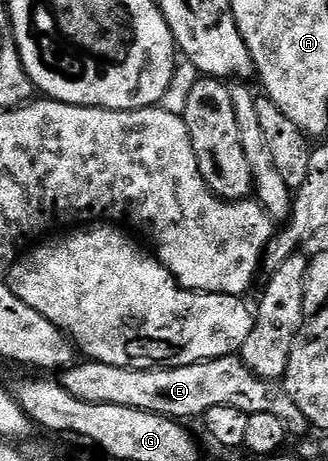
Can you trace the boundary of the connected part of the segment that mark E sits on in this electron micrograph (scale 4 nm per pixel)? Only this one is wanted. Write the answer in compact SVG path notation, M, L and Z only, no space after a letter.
M236 353L194 365L157 367L154 371L126 369L95 361L82 363L63 372L62 385L74 397L90 401L90 405L126 405L130 409L142 409L146 413L165 415L168 419L181 421L189 421L195 415L196 418L202 417L218 405L230 405L234 409L242 409L242 413L248 416L254 413L274 413L274 417L282 417L282 421L288 423L289 432L293 436L310 431L308 419L302 409L290 401L283 386L252 372Z

